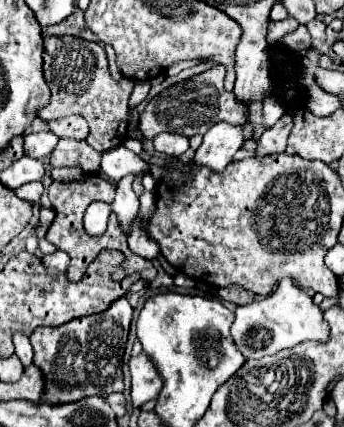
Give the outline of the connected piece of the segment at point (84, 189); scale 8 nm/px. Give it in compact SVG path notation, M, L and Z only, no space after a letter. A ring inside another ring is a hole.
M88 175L88 179L86 179L84 183L72 183L72 185L52 183L50 189L48 189L48 195L50 195L52 209L54 209L56 217L54 217L54 221L52 221L52 225L50 225L48 233L46 233L46 239L48 239L52 245L56 245L56 249L62 249L62 251L66 251L66 253L70 255L70 259L72 259L72 261L70 261L70 267L68 267L68 277L70 277L70 281L78 281L78 279L84 275L84 271L86 271L86 267L90 265L90 261L94 261L96 255L98 255L100 251L104 251L104 249L114 249L114 251L120 251L120 253L126 255L126 265L128 265L126 275L130 275L130 273L140 273L142 279L152 281L152 279L156 277L154 265L152 265L148 259L142 259L142 257L130 253L128 243L126 243L126 235L122 233L122 229L120 229L118 219L116 219L114 213L110 213L108 229L106 229L104 235L92 237L92 235L88 235L88 233L84 231L84 225L82 225L84 211L86 211L86 207L88 207L92 201L106 201L106 195L104 195L106 189L104 189L104 187L106 187L104 181L100 181L96 175Z

